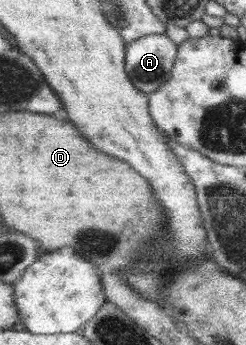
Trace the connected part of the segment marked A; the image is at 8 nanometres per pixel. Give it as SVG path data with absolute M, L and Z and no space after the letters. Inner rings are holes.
M150 34L128 43L126 69L130 79L147 95L158 91L171 78L178 50L165 34Z

